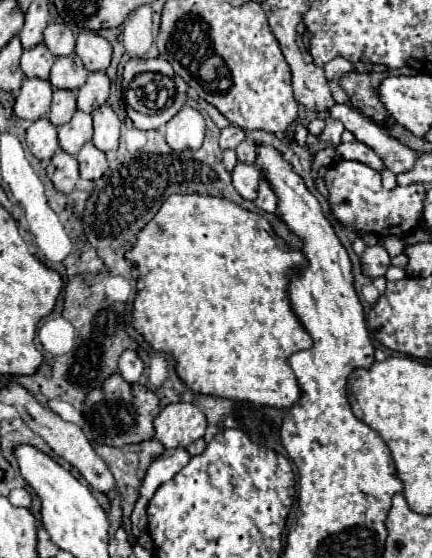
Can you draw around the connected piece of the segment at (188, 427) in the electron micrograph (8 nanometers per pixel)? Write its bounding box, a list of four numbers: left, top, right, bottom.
[154,402,208,448]

